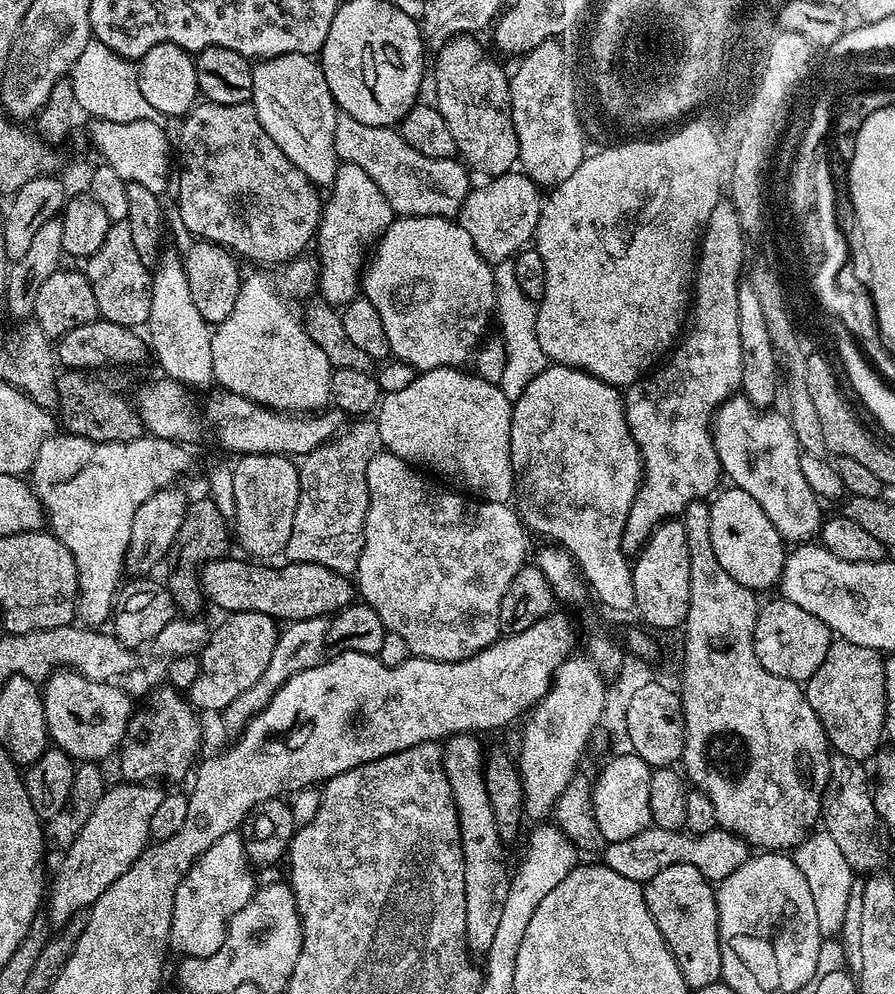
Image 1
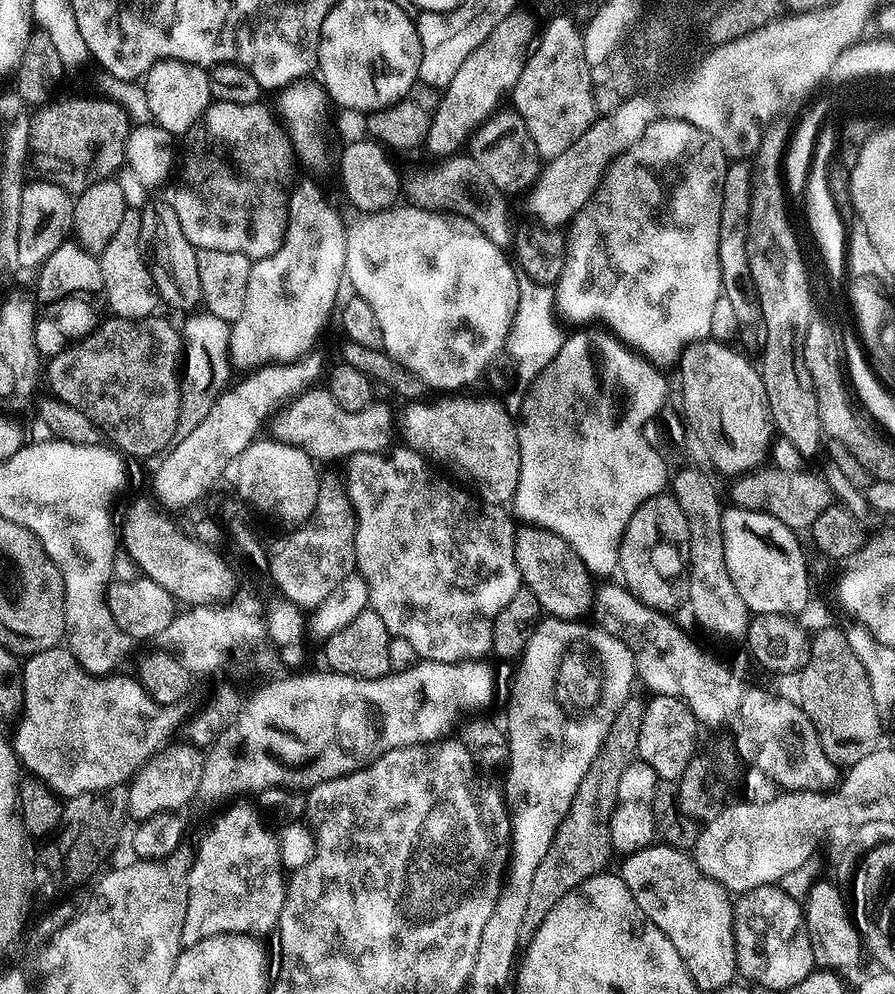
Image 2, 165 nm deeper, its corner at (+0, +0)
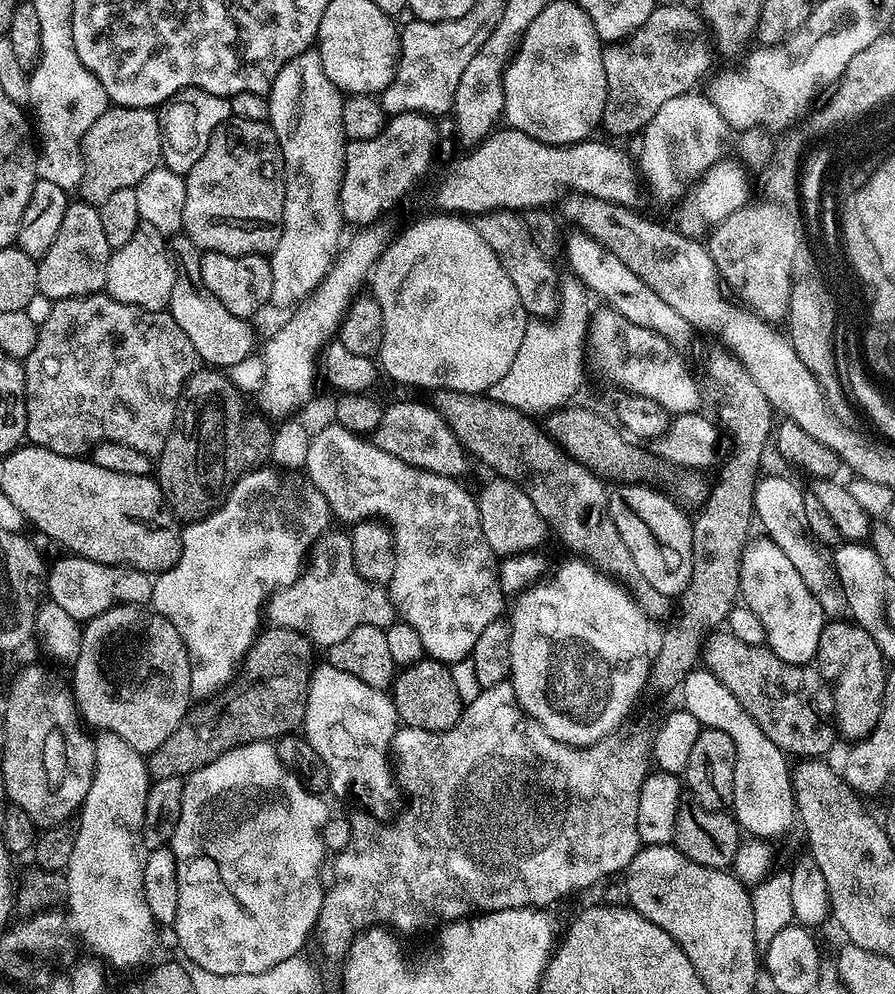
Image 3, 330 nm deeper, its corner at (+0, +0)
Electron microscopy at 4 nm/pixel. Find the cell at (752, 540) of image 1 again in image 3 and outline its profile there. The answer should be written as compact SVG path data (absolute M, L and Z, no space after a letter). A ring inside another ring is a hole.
M767 538L749 539L742 550L740 558L740 596L743 603L754 614L758 614L758 622L764 627L766 647L782 662L811 665L816 659L818 638L826 623L822 606L818 606L818 598L806 590L806 582L794 570L790 558L782 554L782 550Z

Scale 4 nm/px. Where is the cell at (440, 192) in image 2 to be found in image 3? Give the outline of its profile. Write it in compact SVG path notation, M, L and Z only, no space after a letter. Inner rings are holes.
M495 210L479 213L474 223L478 234L482 234L482 242L494 250L506 274L510 274L510 282L514 282L514 290L518 290L518 298L522 298L522 306L529 317L547 317L558 304L558 275L552 269L553 261L534 246L534 238L530 238L530 230L526 230L523 219L512 210Z

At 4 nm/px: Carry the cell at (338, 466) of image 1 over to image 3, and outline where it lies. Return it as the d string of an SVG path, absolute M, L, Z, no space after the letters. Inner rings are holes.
M335 530L318 537L296 581L272 593L266 604L266 616L277 628L300 632L320 650L334 646L334 642L342 642L342 638L346 638L350 630L358 630L358 626L385 629L397 619L396 609L390 606L387 591L363 580L358 574L349 533Z

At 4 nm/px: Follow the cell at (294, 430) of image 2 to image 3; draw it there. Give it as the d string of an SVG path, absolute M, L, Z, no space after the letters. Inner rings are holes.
M400 400L397 404L389 403L382 414L382 422L378 422L370 439L374 446L378 446L378 450L386 450L386 454L394 454L394 458L434 474L460 478L470 463L450 426L446 426L444 419L428 402L419 404L416 400Z

